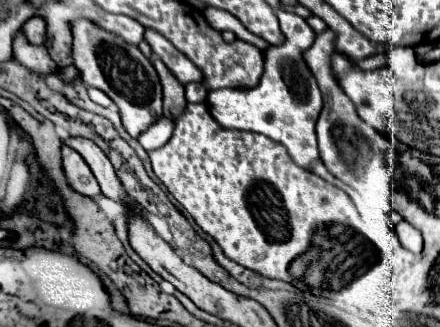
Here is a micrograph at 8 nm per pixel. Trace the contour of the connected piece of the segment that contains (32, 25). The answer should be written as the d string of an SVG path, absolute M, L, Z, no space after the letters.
M32 17L24 23L24 33L32 45L44 45L44 31L46 31L46 21L40 17Z

